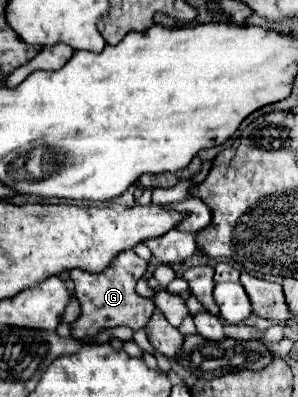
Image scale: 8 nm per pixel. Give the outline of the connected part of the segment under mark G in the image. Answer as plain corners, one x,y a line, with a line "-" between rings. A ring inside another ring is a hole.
127,250
115,258
115,264
111,268
105,268
99,274
89,274
83,270
73,270
71,280
75,284
75,298
81,304
81,316
77,320
77,326
85,332
73,332
73,338
85,338
95,336
99,330
105,328
117,328
117,326
129,326
131,330
145,328
147,320
151,318
155,304
149,298
141,298
135,292
137,280
145,274
147,262
139,258
133,250

